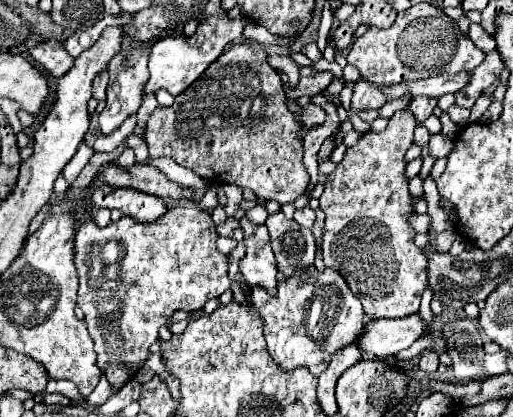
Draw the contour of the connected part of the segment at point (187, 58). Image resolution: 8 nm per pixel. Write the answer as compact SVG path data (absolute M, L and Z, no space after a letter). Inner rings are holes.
M206 17L198 25L194 37L184 41L178 35L168 35L154 43L150 53L150 79L146 83L146 93L154 93L158 89L166 89L172 95L180 95L188 89L206 69L214 63L228 45L240 41L244 29L242 17Z

